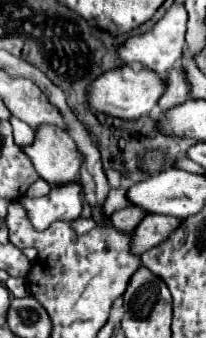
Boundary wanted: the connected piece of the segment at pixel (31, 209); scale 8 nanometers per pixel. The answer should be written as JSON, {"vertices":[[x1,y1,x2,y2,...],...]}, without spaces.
{"vertices":[[73,180,73,184,53,186,53,190,43,198,21,198,21,204,29,212,29,220,37,230,45,230,55,220,73,222,81,216,83,196,81,182]]}

